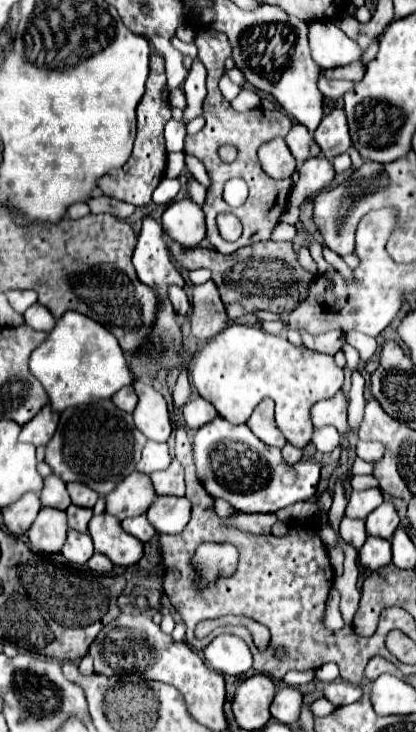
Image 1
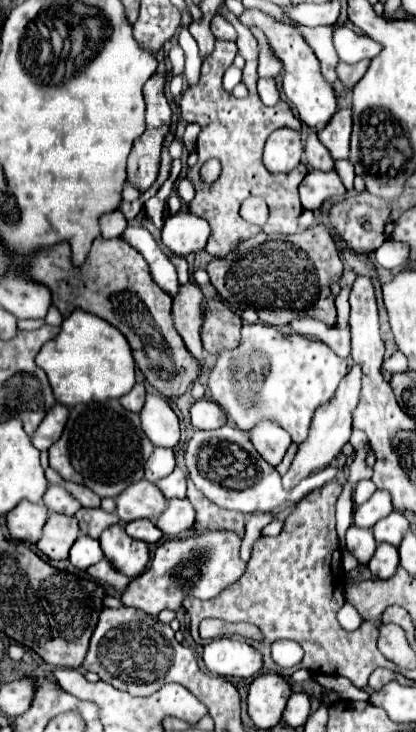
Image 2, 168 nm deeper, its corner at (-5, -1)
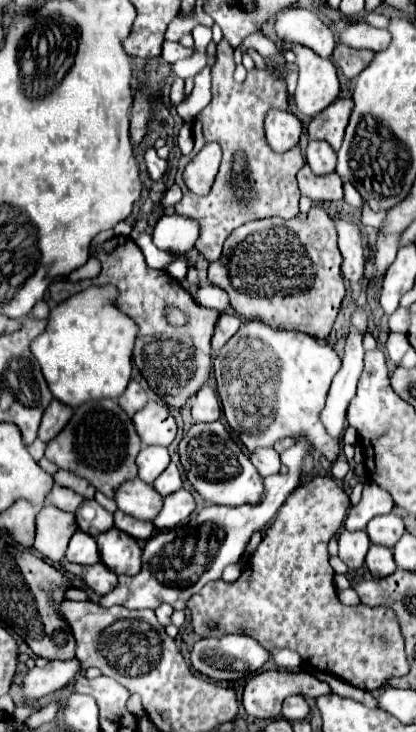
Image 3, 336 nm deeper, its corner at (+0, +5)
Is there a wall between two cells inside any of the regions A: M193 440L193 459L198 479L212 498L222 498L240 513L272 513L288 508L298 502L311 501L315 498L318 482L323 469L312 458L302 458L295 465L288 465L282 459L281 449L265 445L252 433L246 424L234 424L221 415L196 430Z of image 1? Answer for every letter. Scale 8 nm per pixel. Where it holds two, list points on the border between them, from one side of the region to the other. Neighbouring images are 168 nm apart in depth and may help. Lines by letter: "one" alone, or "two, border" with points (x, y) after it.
A: one

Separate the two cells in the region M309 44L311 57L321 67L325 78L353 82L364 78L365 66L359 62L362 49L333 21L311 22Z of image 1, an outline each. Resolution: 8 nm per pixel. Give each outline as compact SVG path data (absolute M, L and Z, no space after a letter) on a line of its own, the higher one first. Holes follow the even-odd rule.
M331 20L309 24L309 44L311 57L322 71L359 62L363 54L360 46Z
M355 62L350 65L323 70L322 74L324 74L325 78L331 80L358 82L364 78L365 66L362 62Z

